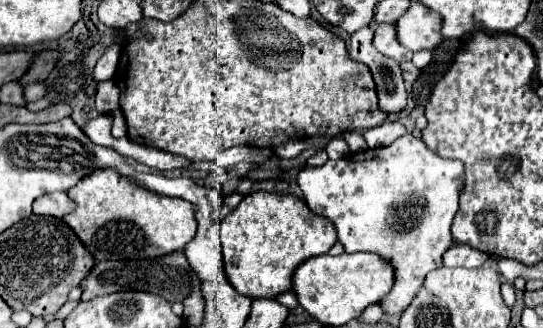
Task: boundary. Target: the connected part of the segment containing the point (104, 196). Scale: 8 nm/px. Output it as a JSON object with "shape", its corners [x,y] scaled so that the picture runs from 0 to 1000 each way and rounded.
{"shape":[[[173,518],[125,579],[125,598],[140,616],[140,640],[118,659],[118,677],[144,713],[155,750],[173,774],[177,793],[232,793],[232,787],[287,787],[313,768],[335,768],[339,750],[361,720],[357,628],[331,604],[291,598],[265,567],[247,567],[239,543],[225,543],[217,518]]]}

